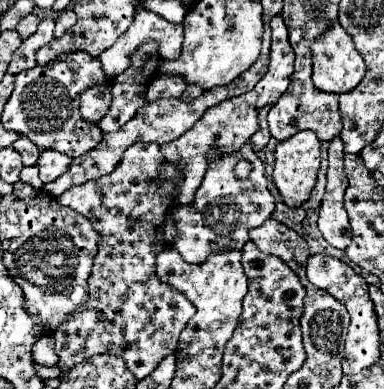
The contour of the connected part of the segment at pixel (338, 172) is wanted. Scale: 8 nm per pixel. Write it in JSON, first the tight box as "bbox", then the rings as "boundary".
{"bbox":[318,136,350,250],"boundary":[[[336,136],[328,146],[328,184],[318,214],[318,230],[328,244],[346,250],[350,244],[350,222],[344,210],[344,190],[348,186],[348,178],[342,164],[342,148],[340,136]]]}

